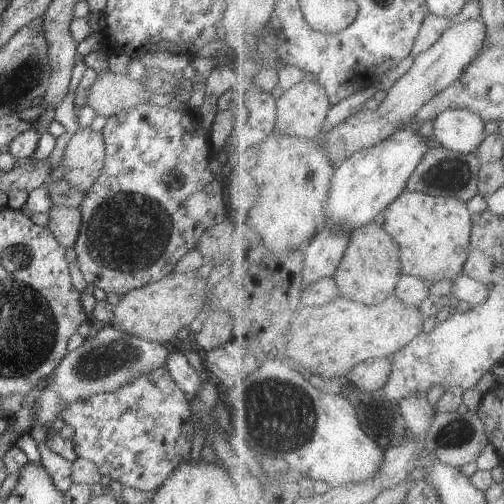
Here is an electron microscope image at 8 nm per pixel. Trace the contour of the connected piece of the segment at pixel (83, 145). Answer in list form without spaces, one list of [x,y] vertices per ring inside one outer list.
[[[80,127],[64,150],[59,178],[73,189],[85,193],[100,178],[104,159],[105,142],[102,133],[93,132],[89,127]]]

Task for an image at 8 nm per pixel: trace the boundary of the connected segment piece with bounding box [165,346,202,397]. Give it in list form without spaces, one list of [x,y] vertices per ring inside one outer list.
[[[171,347],[166,357],[165,367],[174,379],[174,382],[176,382],[188,397],[194,396],[198,388],[202,386],[202,378],[188,364],[182,348]]]

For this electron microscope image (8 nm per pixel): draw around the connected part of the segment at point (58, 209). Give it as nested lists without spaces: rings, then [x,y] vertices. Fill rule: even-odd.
[[[53,205],[48,211],[46,228],[64,248],[73,247],[82,224],[81,210],[78,207]]]

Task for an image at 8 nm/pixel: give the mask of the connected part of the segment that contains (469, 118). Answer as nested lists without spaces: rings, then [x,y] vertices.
[[[448,109],[435,120],[434,137],[449,149],[478,155],[489,137],[486,122],[480,113],[473,110]]]

